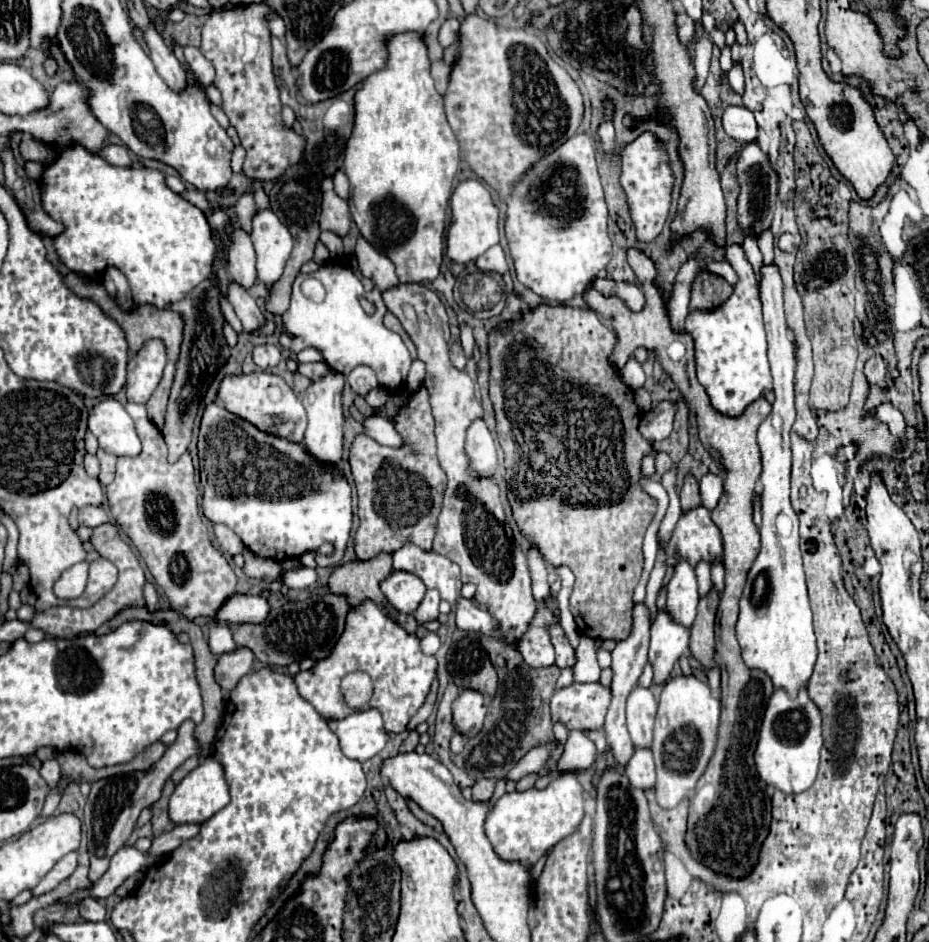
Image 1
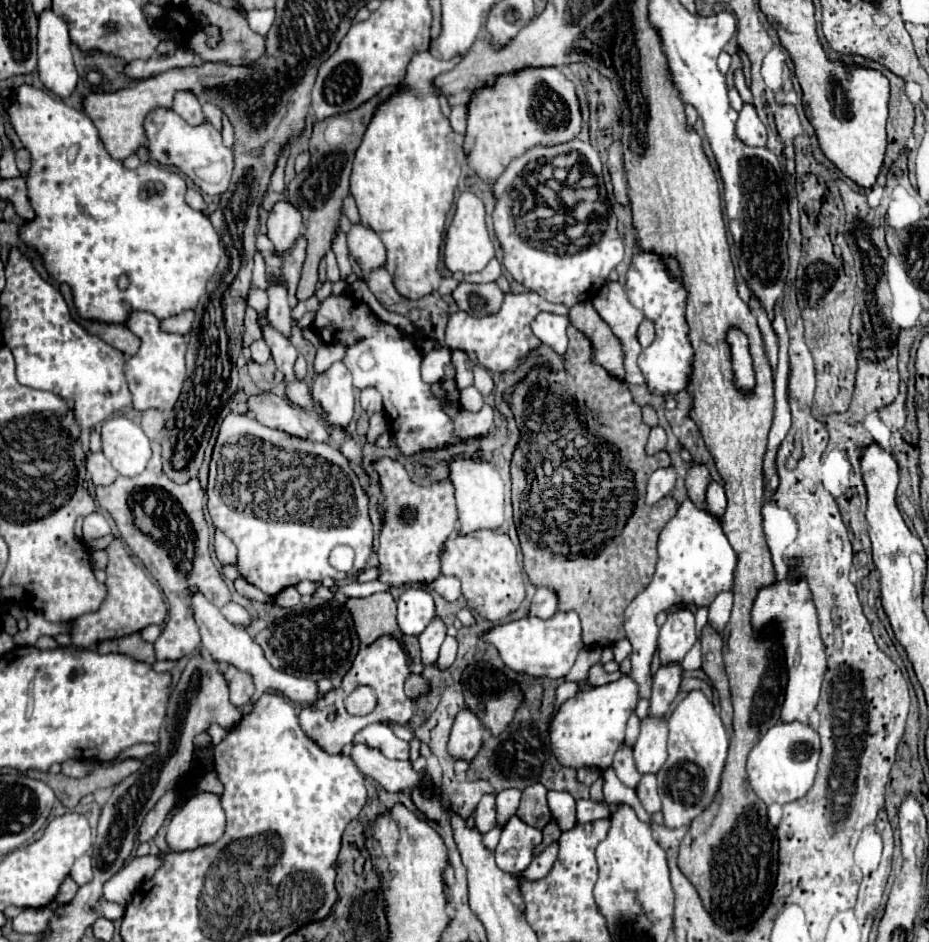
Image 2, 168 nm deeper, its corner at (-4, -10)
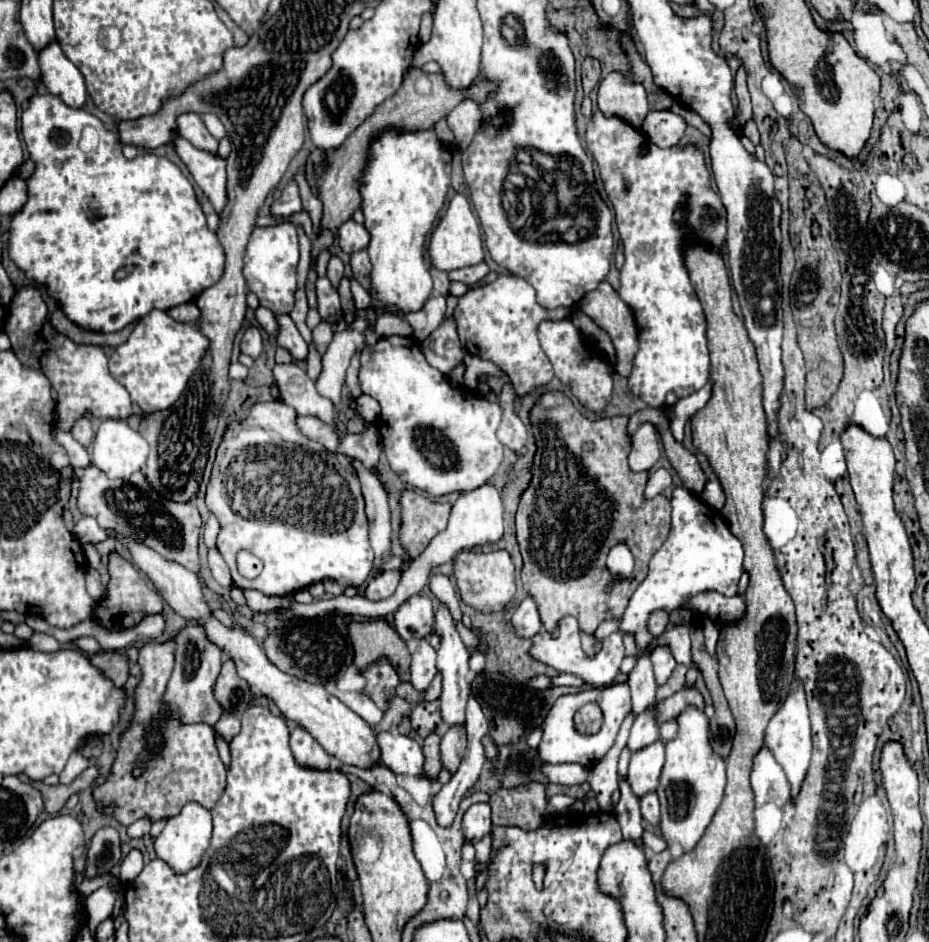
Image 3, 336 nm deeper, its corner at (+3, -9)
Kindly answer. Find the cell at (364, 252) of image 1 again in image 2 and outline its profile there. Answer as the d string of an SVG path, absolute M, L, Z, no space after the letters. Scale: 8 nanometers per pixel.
M351 224L347 232L347 246L349 254L361 266L361 270L375 270L377 266L385 264L385 246L381 238L361 224Z

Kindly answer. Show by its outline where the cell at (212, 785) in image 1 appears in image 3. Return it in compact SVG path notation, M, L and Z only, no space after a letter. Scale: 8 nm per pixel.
M188 803L182 807L182 811L178 815L168 819L166 827L156 837L156 841L154 841L156 855L162 861L166 861L176 873L186 873L200 863L200 859L202 859L202 855L210 843L210 837L212 837L212 815L210 815L210 811L198 803Z

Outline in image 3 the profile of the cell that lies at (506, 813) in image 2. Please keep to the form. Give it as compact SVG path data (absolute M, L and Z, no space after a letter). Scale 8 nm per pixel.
M488 833L484 839L480 839L476 845L476 861L478 861L478 867L476 871L482 871L486 861L490 859L490 849L492 849L492 833Z

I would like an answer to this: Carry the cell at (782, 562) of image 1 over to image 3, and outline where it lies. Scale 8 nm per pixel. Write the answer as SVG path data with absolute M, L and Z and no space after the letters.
M798 677L794 679L794 687L788 693L786 701L778 709L778 713L770 719L764 743L774 753L776 761L782 765L782 769L786 771L786 777L788 777L788 781L792 785L792 795L796 795L800 785L802 785L802 781L804 781L804 777L806 777L806 769L810 765L810 751L812 751L806 695L804 695L804 689L802 689L802 681L798 681Z

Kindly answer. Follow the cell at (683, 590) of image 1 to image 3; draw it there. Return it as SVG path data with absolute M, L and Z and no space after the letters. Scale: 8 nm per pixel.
M658 645L652 649L652 655L650 655L650 661L654 665L654 673L656 673L656 683L662 685L666 683L666 679L672 675L674 667L676 667L676 661L672 657L672 651L668 645Z

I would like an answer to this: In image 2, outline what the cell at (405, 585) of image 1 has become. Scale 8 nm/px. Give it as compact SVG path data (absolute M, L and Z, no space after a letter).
M409 586L403 590L397 602L397 622L403 634L419 636L435 618L435 602L433 596L419 588Z

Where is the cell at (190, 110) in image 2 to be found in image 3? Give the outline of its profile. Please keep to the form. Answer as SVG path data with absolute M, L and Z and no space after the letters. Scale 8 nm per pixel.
M180 113L176 117L176 125L178 125L178 135L188 139L192 145L206 149L210 153L216 153L218 141L208 133L208 129L198 113Z

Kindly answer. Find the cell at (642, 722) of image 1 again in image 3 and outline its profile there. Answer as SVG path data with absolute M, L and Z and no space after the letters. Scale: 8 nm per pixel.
M654 741L632 753L630 767L628 767L628 783L638 797L650 791L656 791L662 765L664 765L664 743L662 741Z

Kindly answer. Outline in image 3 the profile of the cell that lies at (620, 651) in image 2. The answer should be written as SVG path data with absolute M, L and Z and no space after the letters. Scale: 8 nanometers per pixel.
M562 617L562 621L558 621L558 631L554 631L554 633L540 631L538 635L532 637L532 647L530 647L528 655L534 661L544 663L548 667L554 667L560 673L574 673L590 685L604 687L604 685L610 685L614 681L614 677L618 675L618 667L624 659L624 645L622 645L622 635L616 631L602 641L602 651L594 659L590 659L590 657L584 655L584 651L580 647L578 621L574 617Z

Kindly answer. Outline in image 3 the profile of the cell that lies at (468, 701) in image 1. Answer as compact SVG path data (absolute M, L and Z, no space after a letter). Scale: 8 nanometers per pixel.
M452 725L440 743L440 755L442 755L442 765L454 773L462 761L466 749L466 727L464 725Z

